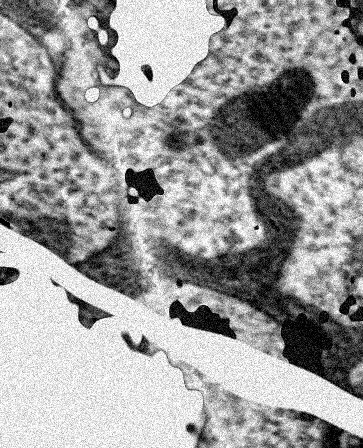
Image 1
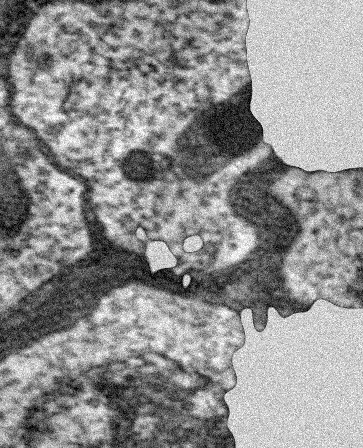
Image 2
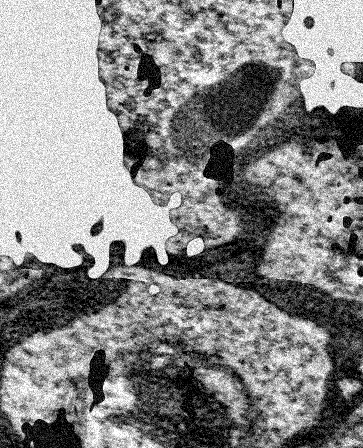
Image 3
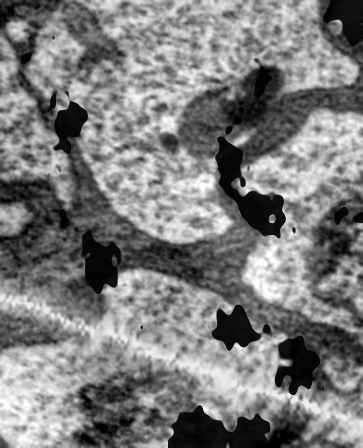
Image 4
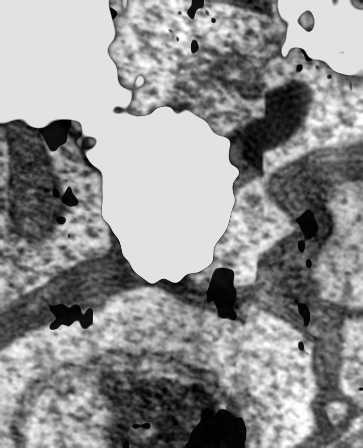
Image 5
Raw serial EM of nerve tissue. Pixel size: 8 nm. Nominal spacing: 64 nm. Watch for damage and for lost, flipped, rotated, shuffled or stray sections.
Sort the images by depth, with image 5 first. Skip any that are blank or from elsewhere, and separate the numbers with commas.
5, 2, 3, 1, 4

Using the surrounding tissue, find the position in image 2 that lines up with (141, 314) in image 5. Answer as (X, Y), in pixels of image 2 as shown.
(129, 309)

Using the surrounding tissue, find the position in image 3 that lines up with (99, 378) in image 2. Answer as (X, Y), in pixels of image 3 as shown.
(123, 353)

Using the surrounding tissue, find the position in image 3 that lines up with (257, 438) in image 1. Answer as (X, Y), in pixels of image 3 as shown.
(260, 378)

